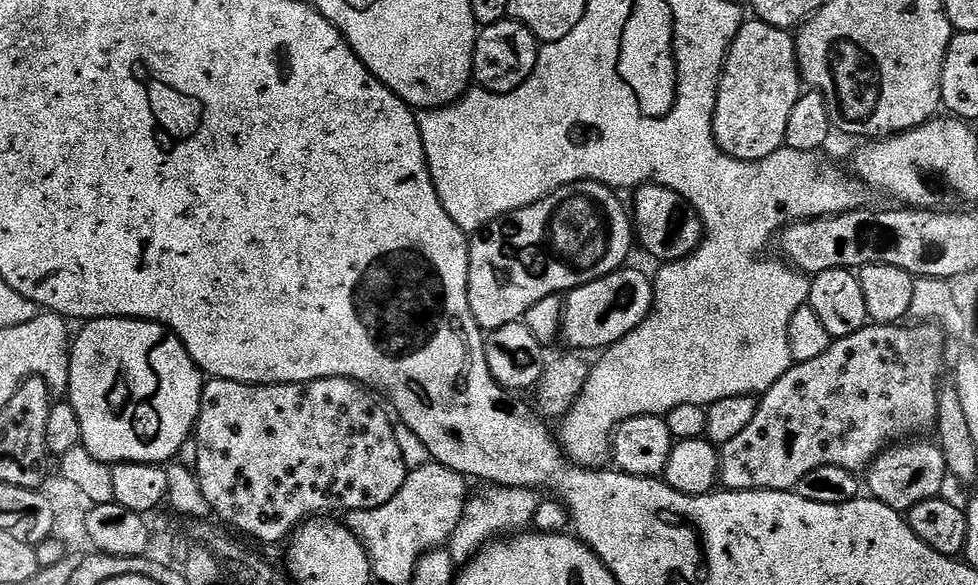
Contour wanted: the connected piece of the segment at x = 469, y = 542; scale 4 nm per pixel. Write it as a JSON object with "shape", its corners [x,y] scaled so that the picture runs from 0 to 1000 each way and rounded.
{"shape":[[[499,831],[496,836],[496,841],[491,841],[488,848],[486,843],[479,855],[470,897],[467,899],[467,906],[461,920],[460,942],[467,966],[478,964],[483,952],[489,949],[492,937],[504,928],[516,913],[531,913],[547,891],[548,874],[554,853],[551,839],[542,834],[514,834],[512,831]]]}

